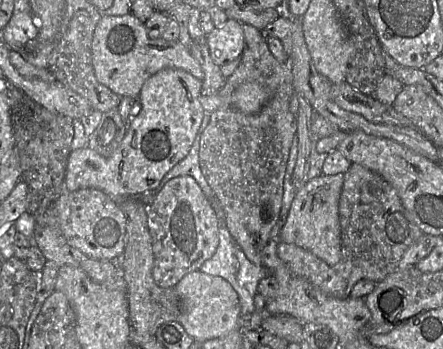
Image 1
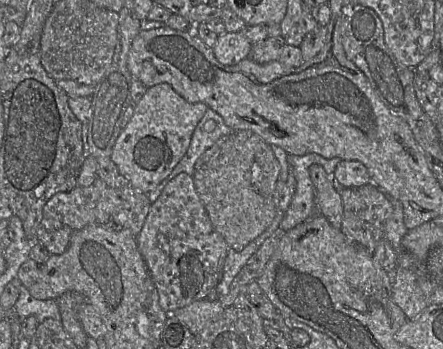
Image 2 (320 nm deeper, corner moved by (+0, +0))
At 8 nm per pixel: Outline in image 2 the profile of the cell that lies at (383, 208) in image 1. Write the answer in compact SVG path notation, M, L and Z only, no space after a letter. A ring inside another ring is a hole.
M371 182L355 188L339 188L343 203L342 233L352 243L373 254L379 241L384 238L386 221L393 212L390 198Z

